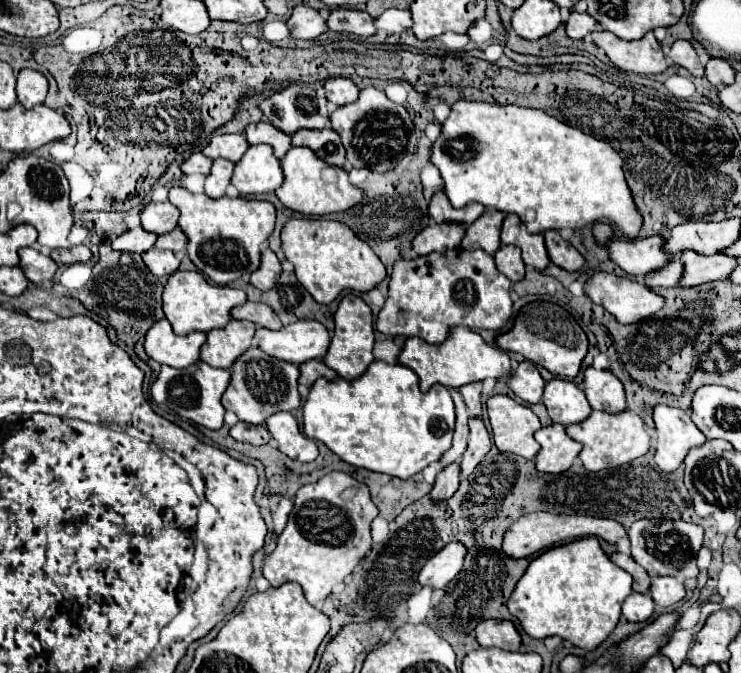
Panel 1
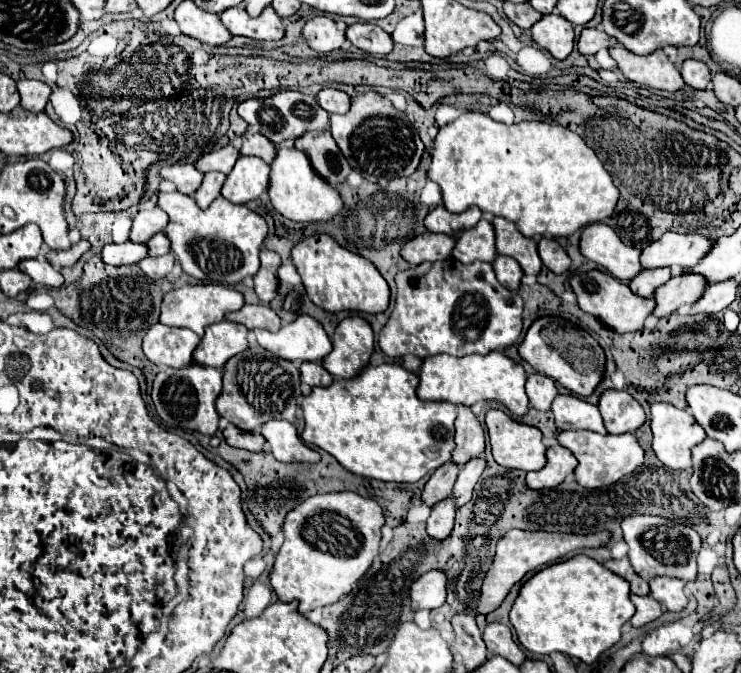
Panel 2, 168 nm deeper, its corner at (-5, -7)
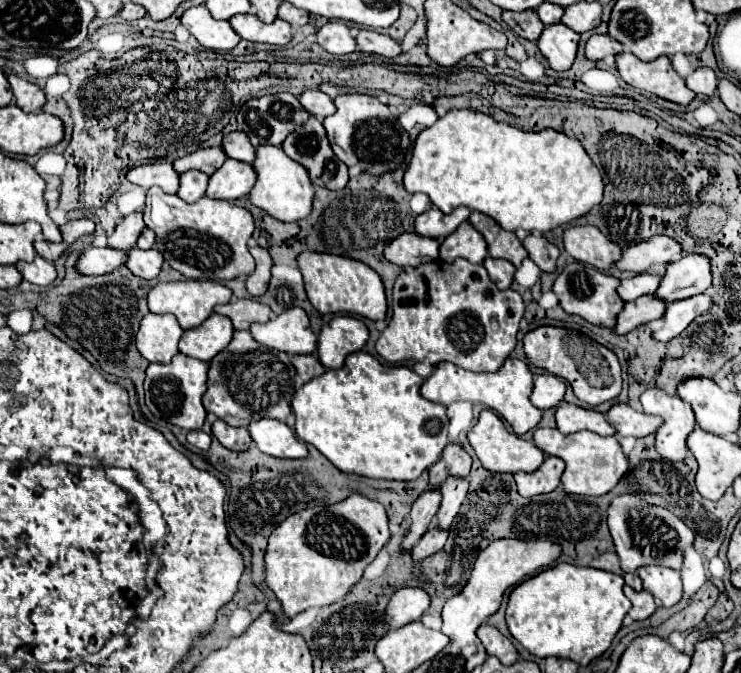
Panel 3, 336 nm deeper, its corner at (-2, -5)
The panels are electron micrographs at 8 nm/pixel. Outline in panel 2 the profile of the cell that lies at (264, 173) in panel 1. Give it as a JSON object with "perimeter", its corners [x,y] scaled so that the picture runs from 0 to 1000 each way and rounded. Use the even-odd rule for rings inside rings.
{"perimeter":[[[321,233],[316,251],[308,257],[300,293],[313,302],[335,302],[359,287],[364,248],[348,233]]]}

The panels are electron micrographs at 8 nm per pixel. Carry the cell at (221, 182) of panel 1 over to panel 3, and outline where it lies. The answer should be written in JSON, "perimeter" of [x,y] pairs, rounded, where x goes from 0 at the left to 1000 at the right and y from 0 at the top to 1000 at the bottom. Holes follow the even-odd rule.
{"perimeter":[[[252,254],[244,260],[244,278],[242,278],[239,290],[252,302],[263,302],[266,296],[277,293],[279,272],[282,272],[282,260],[271,257],[271,254]]]}

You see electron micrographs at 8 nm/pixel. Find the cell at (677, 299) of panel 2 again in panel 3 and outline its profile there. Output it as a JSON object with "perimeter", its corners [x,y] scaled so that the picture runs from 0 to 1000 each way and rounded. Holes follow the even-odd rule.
{"perimeter":[[[868,438],[857,447],[846,447],[833,471],[830,495],[841,498],[860,489],[862,483],[892,474],[892,468],[897,468],[897,456],[900,450],[892,450],[892,444],[881,444],[881,438]]]}

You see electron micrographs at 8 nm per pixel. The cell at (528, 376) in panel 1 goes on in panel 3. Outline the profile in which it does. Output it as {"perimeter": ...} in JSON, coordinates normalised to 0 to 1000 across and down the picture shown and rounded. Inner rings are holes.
{"perimeter":[[[730,554],[722,560],[722,569],[719,569],[719,584],[717,584],[717,599],[725,605],[725,608],[744,608],[749,605],[762,587],[762,569],[744,557],[744,554]]]}

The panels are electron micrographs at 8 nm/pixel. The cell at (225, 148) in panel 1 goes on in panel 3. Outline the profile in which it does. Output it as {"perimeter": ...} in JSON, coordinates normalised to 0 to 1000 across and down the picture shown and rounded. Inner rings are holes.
{"perimeter":[[[279,218],[279,221],[269,221],[258,230],[250,230],[244,236],[239,236],[233,242],[236,254],[255,254],[255,251],[269,251],[279,260],[287,260],[301,242],[304,242],[306,230],[304,224],[298,224],[298,218]]]}

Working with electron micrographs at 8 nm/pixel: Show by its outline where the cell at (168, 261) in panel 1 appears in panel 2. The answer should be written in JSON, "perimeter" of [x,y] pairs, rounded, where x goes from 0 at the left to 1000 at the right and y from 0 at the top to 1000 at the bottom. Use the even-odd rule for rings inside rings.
{"perimeter":[[[224,376],[224,379],[219,379],[219,382],[194,382],[194,385],[186,388],[189,400],[192,400],[200,412],[205,412],[208,418],[221,415],[221,412],[232,403],[235,391],[238,391],[238,385],[232,382],[232,376]]]}

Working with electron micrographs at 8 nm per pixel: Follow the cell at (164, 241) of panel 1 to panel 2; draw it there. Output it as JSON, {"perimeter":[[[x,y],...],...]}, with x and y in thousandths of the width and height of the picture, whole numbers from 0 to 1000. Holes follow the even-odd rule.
{"perimeter":[[[211,346],[208,352],[202,352],[197,358],[197,367],[200,367],[200,379],[202,382],[216,382],[221,376],[227,376],[227,352],[221,352],[221,346]]]}

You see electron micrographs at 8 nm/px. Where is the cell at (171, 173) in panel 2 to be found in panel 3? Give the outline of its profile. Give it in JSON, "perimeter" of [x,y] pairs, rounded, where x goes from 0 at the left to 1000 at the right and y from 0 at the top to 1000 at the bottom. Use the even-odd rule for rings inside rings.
{"perimeter":[[[223,235],[211,236],[198,245],[179,248],[171,257],[171,266],[188,278],[217,278],[223,287],[236,287],[242,278],[242,257],[233,254],[233,245]]]}

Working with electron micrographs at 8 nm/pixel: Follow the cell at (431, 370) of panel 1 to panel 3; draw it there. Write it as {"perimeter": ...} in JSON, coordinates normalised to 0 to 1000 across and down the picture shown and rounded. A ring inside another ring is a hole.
{"perimeter":[[[682,533],[676,548],[671,551],[655,551],[655,554],[641,554],[641,551],[628,551],[625,545],[617,545],[606,536],[590,539],[584,545],[582,560],[576,560],[568,572],[568,587],[579,596],[595,599],[595,602],[609,602],[611,596],[636,596],[636,599],[649,599],[668,614],[673,614],[692,637],[698,646],[706,646],[725,634],[730,623],[730,611],[717,602],[714,587],[719,581],[719,557],[703,533]]]}

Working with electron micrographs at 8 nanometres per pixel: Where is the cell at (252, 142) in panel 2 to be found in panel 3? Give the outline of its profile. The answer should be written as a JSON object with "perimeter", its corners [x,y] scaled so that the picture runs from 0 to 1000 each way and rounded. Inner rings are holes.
{"perimeter":[[[314,195],[314,198],[304,201],[301,221],[304,221],[306,233],[320,236],[320,239],[331,239],[331,242],[341,242],[344,230],[347,230],[344,218],[336,212],[336,204],[328,195]]]}

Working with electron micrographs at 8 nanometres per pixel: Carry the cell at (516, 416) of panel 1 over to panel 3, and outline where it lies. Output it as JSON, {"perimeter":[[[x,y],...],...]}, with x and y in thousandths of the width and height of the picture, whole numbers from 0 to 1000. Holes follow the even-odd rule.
{"perimeter":[[[663,608],[649,611],[644,632],[630,643],[630,649],[641,667],[641,676],[649,682],[652,694],[668,703],[700,703],[700,700],[717,703],[727,697],[730,688],[735,685],[735,673],[730,673],[730,667],[719,655],[706,655],[700,646],[687,640]]]}

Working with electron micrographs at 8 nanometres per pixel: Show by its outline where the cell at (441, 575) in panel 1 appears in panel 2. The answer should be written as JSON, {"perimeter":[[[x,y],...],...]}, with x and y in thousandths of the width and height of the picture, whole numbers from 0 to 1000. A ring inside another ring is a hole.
{"perimeter":[[[596,848],[572,851],[553,869],[556,908],[591,905],[602,893],[602,854]]]}

